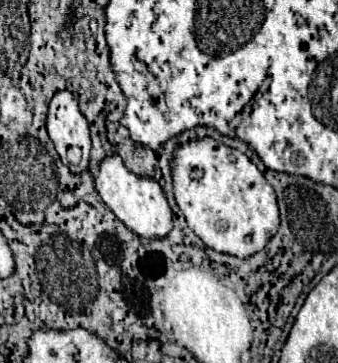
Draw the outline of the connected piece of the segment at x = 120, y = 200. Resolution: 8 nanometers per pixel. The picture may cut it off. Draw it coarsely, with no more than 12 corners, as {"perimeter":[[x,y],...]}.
{"perimeter":[[120,157],[100,163],[96,191],[140,239],[164,239],[162,187]]}

